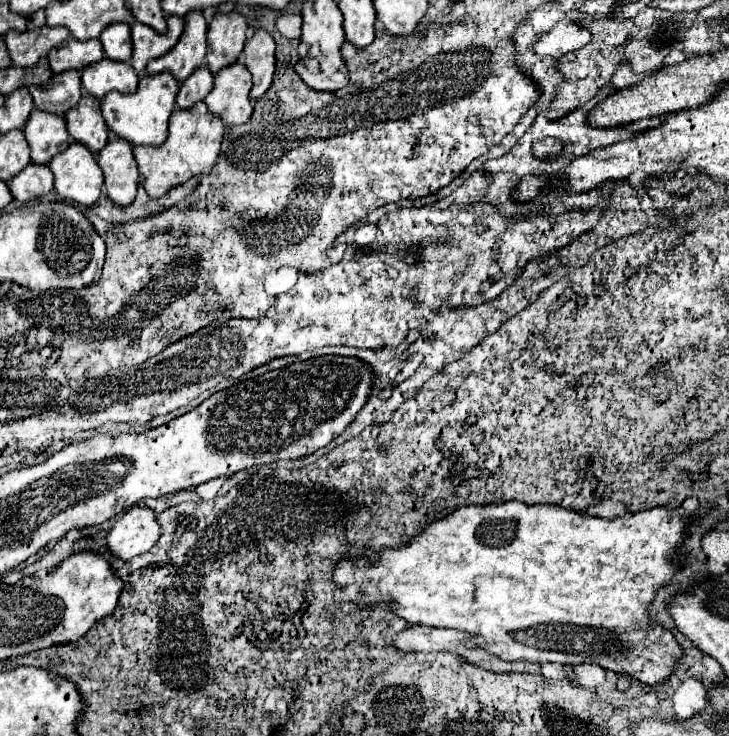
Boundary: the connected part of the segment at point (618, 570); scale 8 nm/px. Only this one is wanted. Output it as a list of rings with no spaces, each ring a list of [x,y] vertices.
[[[687,499],[683,503],[683,507],[679,509],[651,509],[651,511],[641,511],[641,513],[627,513],[623,517],[617,517],[617,519],[601,519],[601,517],[591,517],[591,515],[581,515],[581,513],[575,513],[571,509],[563,509],[563,507],[557,507],[557,505],[525,505],[525,503],[519,503],[519,501],[503,501],[503,503],[489,503],[489,505],[471,505],[471,507],[461,507],[453,513],[449,513],[447,517],[439,519],[439,521],[433,521],[431,525],[427,525],[423,531],[419,531],[411,543],[403,545],[403,547],[397,547],[397,549],[383,549],[379,551],[379,559],[377,561],[371,561],[367,555],[365,555],[365,549],[361,549],[355,557],[345,557],[345,559],[339,559],[335,563],[335,569],[333,569],[333,583],[337,585],[335,589],[335,605],[341,605],[341,603],[355,603],[359,609],[373,609],[377,605],[397,605],[393,607],[393,613],[401,619],[405,619],[407,623],[413,623],[413,625],[427,625],[427,627],[451,627],[451,629],[459,629],[459,631],[465,631],[469,635],[477,635],[477,645],[481,649],[487,649],[489,653],[501,657],[501,659],[507,659],[507,661],[513,661],[513,659],[525,659],[525,661],[533,661],[533,663],[547,663],[547,661],[557,661],[557,663],[563,663],[563,665],[575,665],[575,663],[593,663],[593,665],[599,665],[603,669],[611,669],[611,671],[617,671],[617,673],[625,673],[625,675],[631,675],[647,685],[655,685],[655,683],[663,683],[663,679],[667,679],[675,667],[675,663],[679,661],[681,657],[681,647],[677,645],[675,637],[667,631],[667,629],[659,629],[659,627],[651,627],[647,625],[647,605],[651,605],[657,589],[661,585],[667,585],[673,575],[675,575],[675,569],[677,569],[677,547],[683,545],[683,539],[685,539],[685,523],[687,523],[687,517],[691,517],[695,511],[699,509],[699,503],[695,499]]]

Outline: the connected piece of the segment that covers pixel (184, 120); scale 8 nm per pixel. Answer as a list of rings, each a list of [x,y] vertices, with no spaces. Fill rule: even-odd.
[[[203,101],[193,105],[191,109],[175,109],[169,117],[169,137],[159,147],[135,147],[133,155],[143,175],[145,191],[157,199],[163,197],[169,189],[185,183],[187,179],[211,169],[219,157],[221,137],[225,133],[223,121],[215,117]]]

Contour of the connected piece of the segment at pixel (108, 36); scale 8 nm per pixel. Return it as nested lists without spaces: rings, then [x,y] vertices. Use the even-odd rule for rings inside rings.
[[[115,23],[107,25],[107,29],[101,33],[101,43],[103,51],[107,57],[113,61],[129,61],[133,53],[133,43],[131,43],[131,27],[129,23]]]

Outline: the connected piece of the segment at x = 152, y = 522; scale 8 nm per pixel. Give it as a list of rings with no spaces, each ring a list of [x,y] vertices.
[[[131,507],[107,533],[107,549],[113,557],[129,561],[151,549],[161,535],[157,517],[147,507]]]

